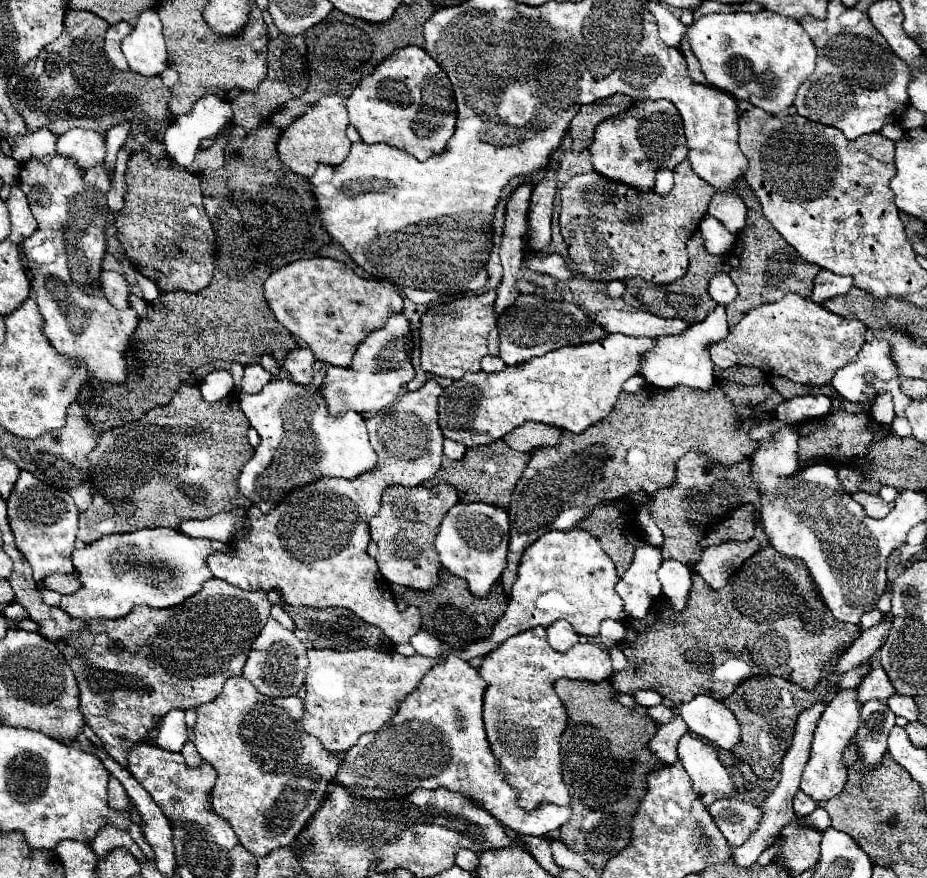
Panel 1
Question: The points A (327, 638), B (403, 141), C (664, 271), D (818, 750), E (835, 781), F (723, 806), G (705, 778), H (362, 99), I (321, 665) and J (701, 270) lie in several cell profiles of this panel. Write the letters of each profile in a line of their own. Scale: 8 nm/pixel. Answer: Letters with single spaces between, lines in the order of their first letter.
A
B H
C
D E
F
G
I
J

